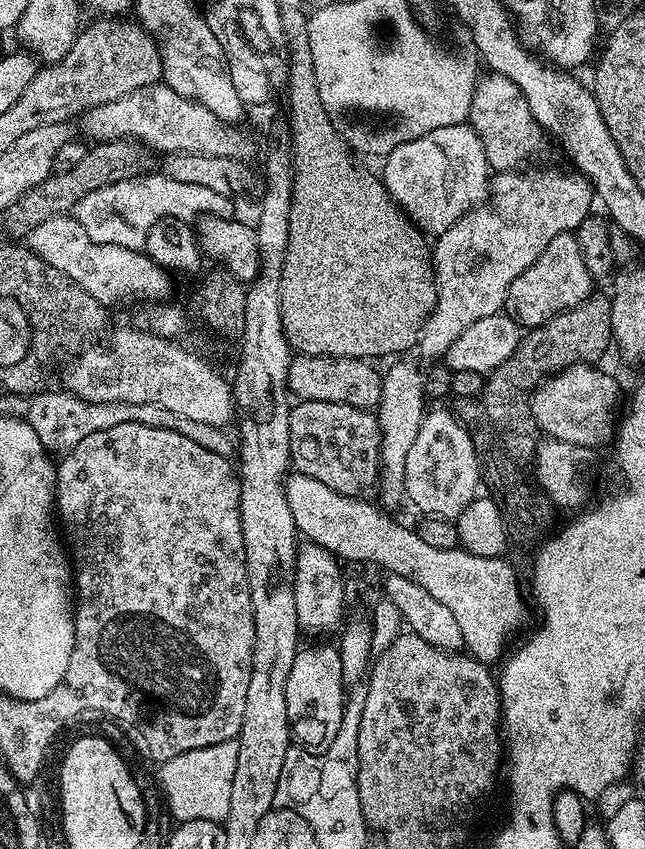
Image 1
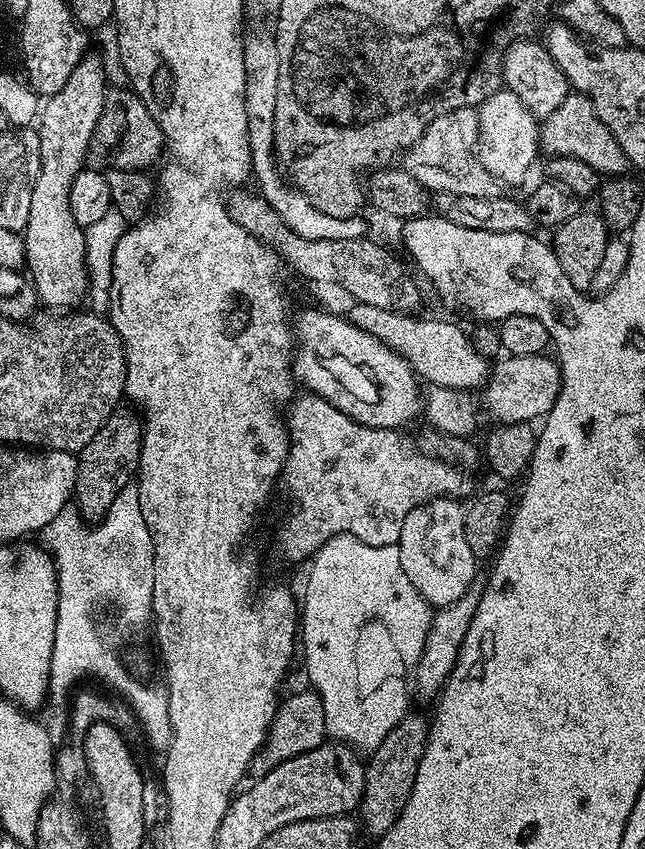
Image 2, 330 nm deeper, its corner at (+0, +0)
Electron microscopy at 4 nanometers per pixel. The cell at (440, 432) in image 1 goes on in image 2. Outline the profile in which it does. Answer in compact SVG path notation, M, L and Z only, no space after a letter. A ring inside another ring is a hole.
M437 496L412 508L402 522L400 535L400 561L406 578L410 578L416 592L433 609L440 609L457 602L473 587L478 558L466 542L464 508L455 499Z

